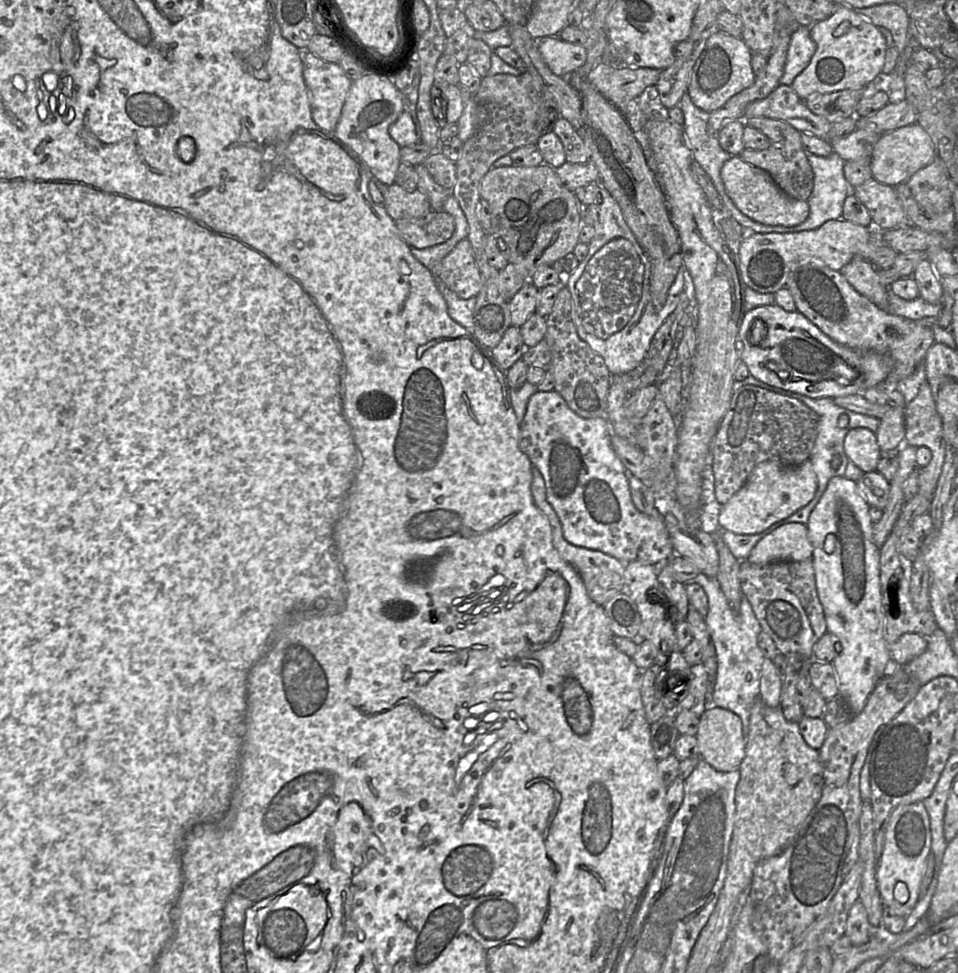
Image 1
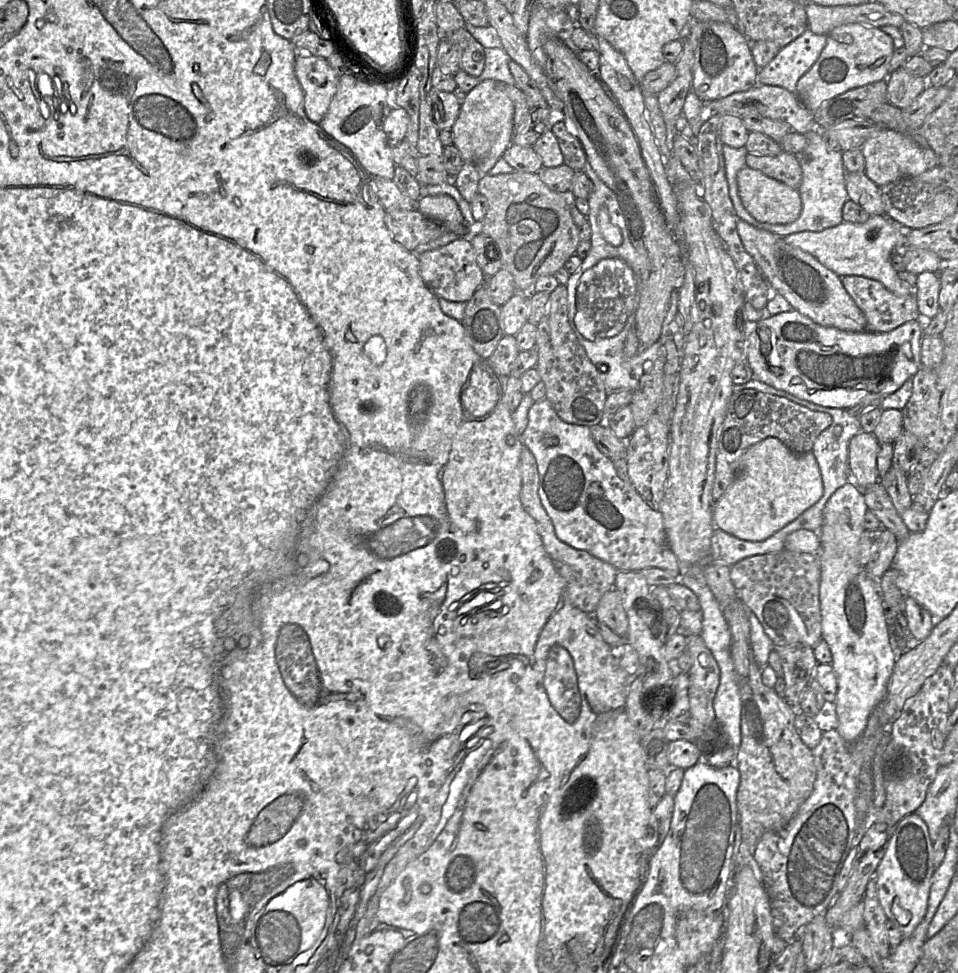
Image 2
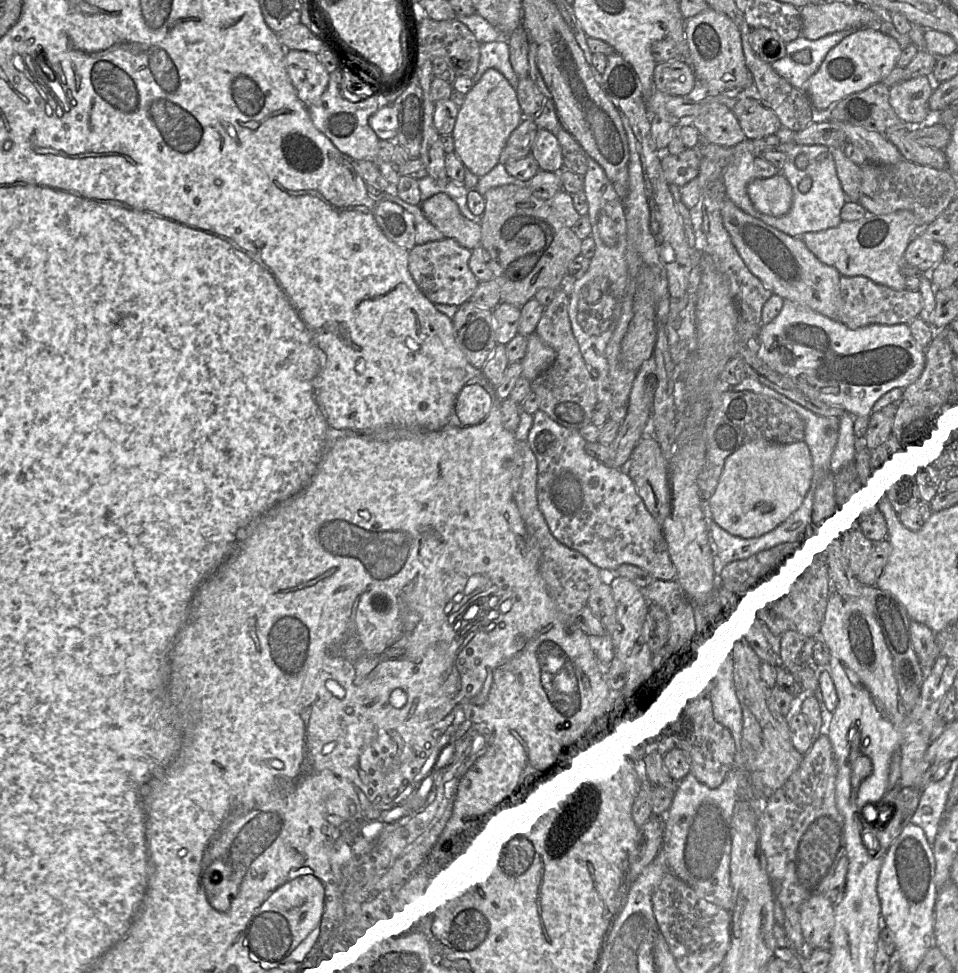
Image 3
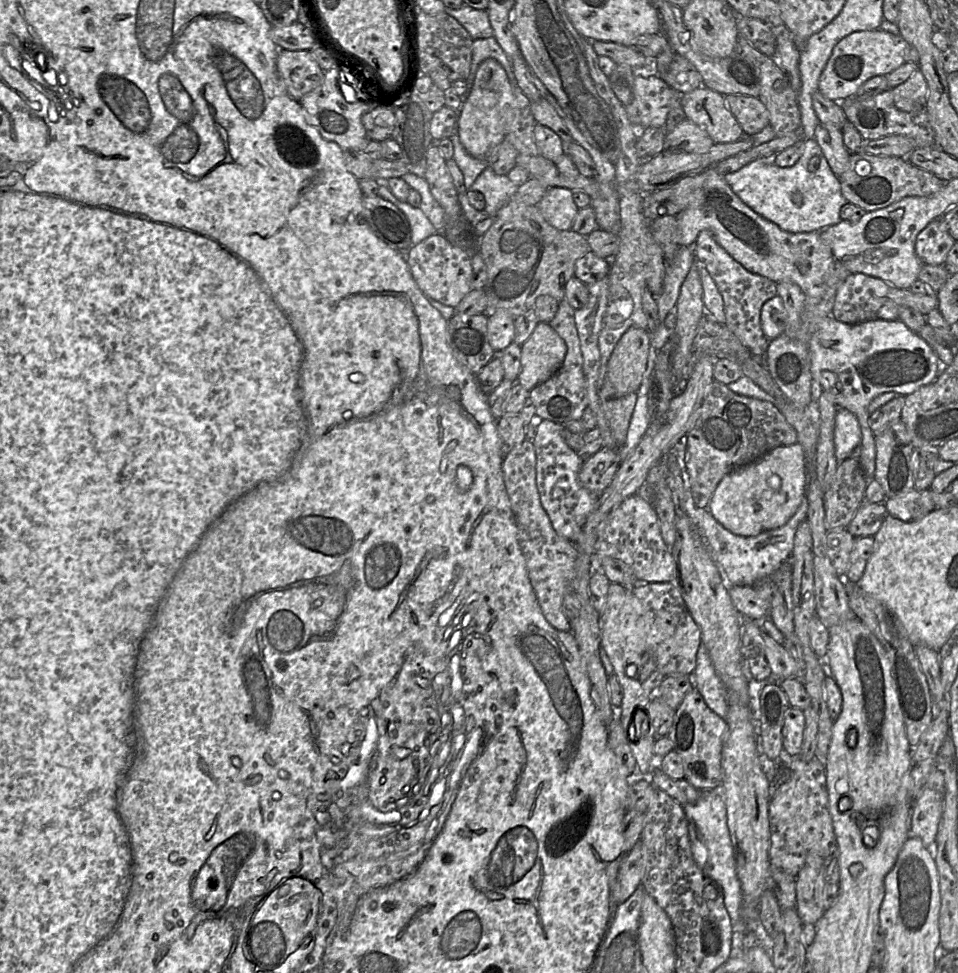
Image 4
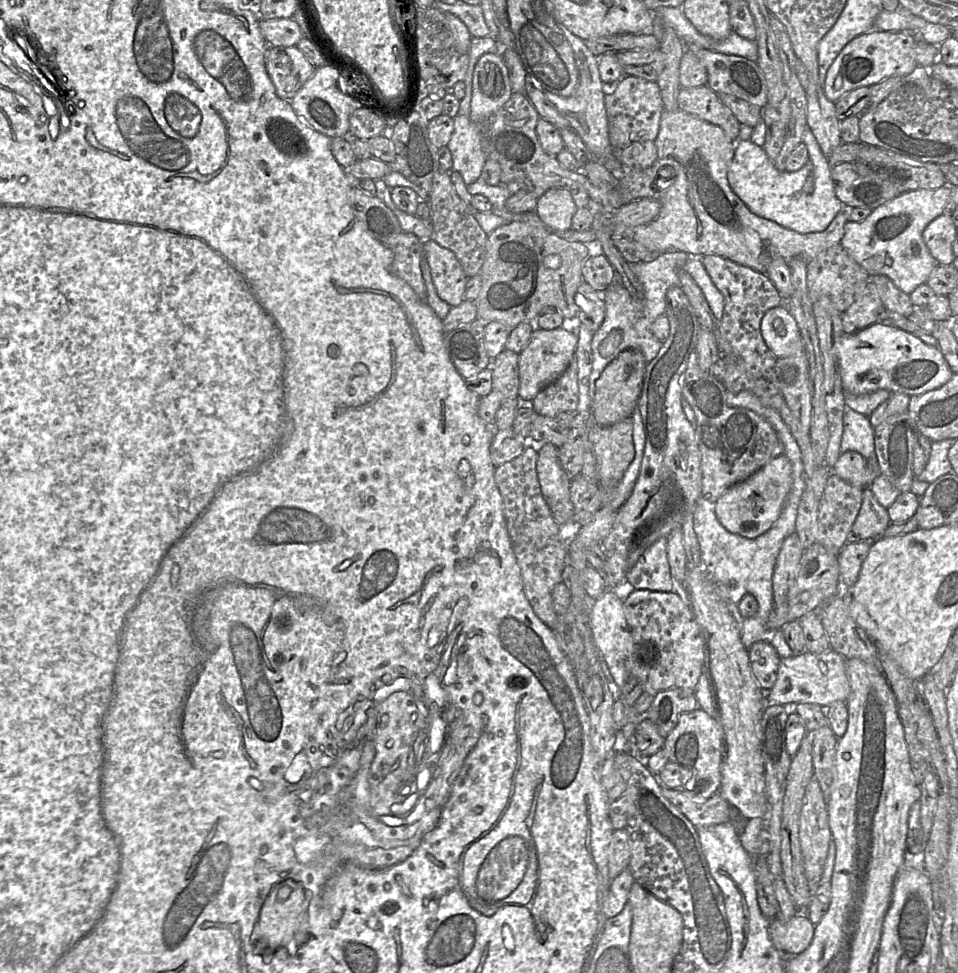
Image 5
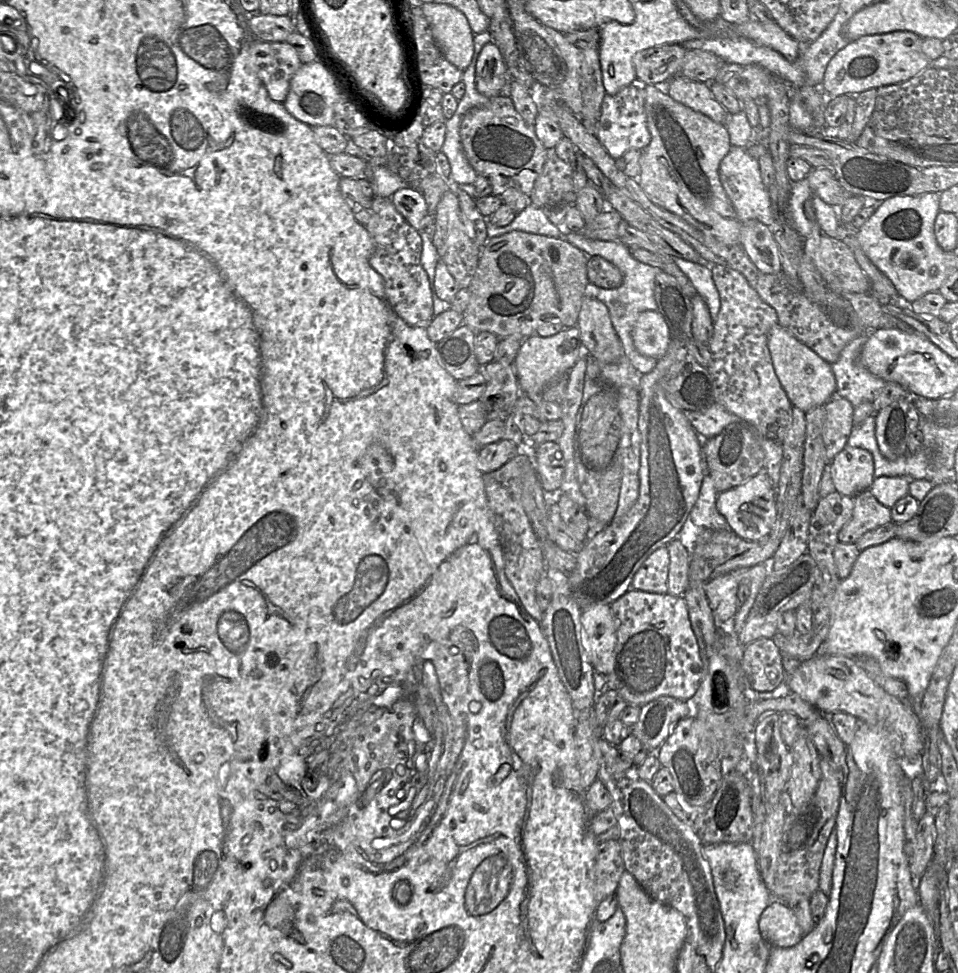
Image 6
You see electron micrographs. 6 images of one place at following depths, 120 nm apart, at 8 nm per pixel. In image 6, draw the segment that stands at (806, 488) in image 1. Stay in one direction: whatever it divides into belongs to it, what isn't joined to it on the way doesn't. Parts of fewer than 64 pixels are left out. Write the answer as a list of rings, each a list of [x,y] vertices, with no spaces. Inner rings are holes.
[[[766,470],[760,471],[747,481],[720,492],[716,507],[738,537],[757,541],[770,533],[776,520],[776,488]]]

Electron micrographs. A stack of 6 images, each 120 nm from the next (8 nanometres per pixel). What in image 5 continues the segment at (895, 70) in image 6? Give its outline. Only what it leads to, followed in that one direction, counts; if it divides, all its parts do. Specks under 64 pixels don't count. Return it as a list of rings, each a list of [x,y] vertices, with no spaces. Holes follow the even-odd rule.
[[[872,29],[863,33],[839,52],[826,72],[823,84],[825,96],[835,102],[844,93],[859,87],[870,87],[889,77],[905,77],[918,66],[914,58],[916,35],[907,32],[892,32]]]

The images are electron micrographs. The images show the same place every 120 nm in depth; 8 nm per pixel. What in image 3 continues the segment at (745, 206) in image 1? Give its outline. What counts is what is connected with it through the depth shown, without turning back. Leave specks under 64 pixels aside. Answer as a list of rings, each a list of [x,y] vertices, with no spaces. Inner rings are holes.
[[[782,174],[752,180],[747,193],[754,207],[766,215],[781,217],[792,207],[793,189]]]

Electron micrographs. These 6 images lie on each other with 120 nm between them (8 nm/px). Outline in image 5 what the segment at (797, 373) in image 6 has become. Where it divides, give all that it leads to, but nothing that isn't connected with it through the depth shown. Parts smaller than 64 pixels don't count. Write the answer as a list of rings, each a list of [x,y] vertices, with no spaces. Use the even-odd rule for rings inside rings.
[[[785,304],[764,314],[760,330],[765,344],[776,358],[806,354],[797,323]]]

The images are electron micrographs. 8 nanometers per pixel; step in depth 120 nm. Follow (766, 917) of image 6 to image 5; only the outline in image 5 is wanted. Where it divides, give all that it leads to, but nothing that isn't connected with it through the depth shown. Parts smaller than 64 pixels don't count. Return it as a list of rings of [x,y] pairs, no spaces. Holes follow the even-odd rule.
[[[796,914],[787,921],[774,918],[769,924],[769,936],[774,947],[785,956],[804,952],[810,945],[815,925],[805,914]]]

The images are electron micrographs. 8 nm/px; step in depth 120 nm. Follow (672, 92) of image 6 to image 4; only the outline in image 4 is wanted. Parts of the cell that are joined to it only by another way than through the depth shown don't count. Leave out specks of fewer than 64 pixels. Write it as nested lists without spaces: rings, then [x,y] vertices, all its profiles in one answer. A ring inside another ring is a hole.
[[[705,86],[682,94],[681,106],[686,118],[702,128],[715,143],[732,143],[739,141],[744,136],[744,131],[729,110],[725,95]]]

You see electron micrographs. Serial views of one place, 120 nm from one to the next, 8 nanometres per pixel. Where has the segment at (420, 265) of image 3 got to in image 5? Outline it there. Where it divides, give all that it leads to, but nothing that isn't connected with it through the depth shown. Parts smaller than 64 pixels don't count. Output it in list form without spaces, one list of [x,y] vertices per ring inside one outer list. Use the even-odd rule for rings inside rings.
[[[433,239],[423,243],[423,255],[431,269],[437,295],[451,307],[464,301],[467,275],[452,251],[440,246]]]

